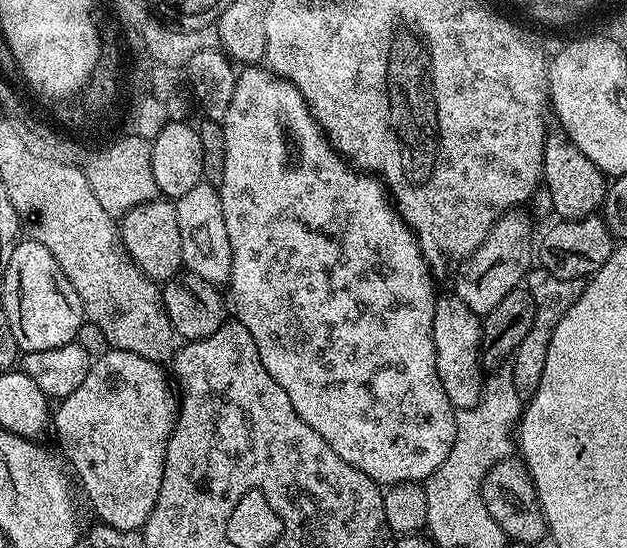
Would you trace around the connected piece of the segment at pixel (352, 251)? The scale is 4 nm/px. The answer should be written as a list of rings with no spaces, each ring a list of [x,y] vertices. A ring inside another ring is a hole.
[[[252,66],[239,71],[233,100],[230,102],[229,111],[226,112],[222,125],[226,136],[226,176],[222,176],[222,184],[218,189],[222,200],[222,216],[226,220],[226,236],[230,236],[230,252],[232,253],[232,277],[230,279],[232,298],[230,294],[230,302],[231,305],[232,302],[236,305],[235,321],[243,324],[246,332],[250,332],[250,336],[254,336],[254,344],[258,344],[258,356],[262,356],[262,364],[265,365],[266,372],[270,372],[270,376],[274,376],[274,380],[282,387],[282,392],[286,392],[286,396],[290,396],[290,404],[294,404],[294,412],[298,412],[298,416],[302,416],[302,420],[306,420],[306,424],[310,424],[310,428],[314,428],[314,432],[318,432],[318,436],[322,436],[322,440],[326,440],[326,444],[330,444],[330,448],[334,448],[334,452],[338,452],[338,456],[342,456],[342,460],[346,460],[346,464],[354,464],[354,468],[366,472],[366,476],[370,476],[370,480],[374,480],[384,488],[399,482],[423,483],[440,467],[442,460],[446,460],[446,456],[450,456],[450,448],[454,444],[454,436],[456,435],[457,409],[450,404],[450,396],[446,396],[446,388],[442,388],[442,380],[438,380],[436,353],[434,352],[434,340],[432,339],[434,304],[438,297],[438,290],[432,287],[434,278],[429,271],[427,262],[424,261],[424,257],[420,255],[420,245],[416,242],[415,234],[413,234],[409,226],[404,225],[403,218],[396,213],[385,187],[373,177],[357,176],[349,163],[345,162],[333,150],[332,145],[325,138],[323,130],[312,119],[312,114],[308,111],[308,105],[304,97],[293,85],[285,81],[284,78],[276,77],[271,70]]]

